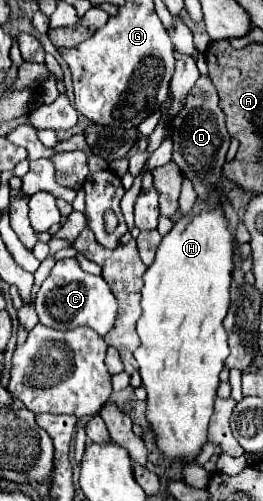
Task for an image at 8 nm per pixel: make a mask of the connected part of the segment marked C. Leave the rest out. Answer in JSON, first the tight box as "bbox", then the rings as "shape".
{"bbox":[35,258,117,336],"shape":[[[75,258],[59,260],[49,278],[41,284],[35,310],[39,314],[39,322],[57,330],[69,330],[77,326],[91,326],[99,336],[105,336],[117,318],[117,300],[109,288],[109,284],[101,276],[93,276],[81,270]]]}

